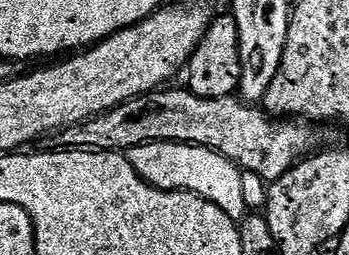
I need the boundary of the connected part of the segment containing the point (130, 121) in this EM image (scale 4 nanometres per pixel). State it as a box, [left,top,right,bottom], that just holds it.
[56,89,317,184]

